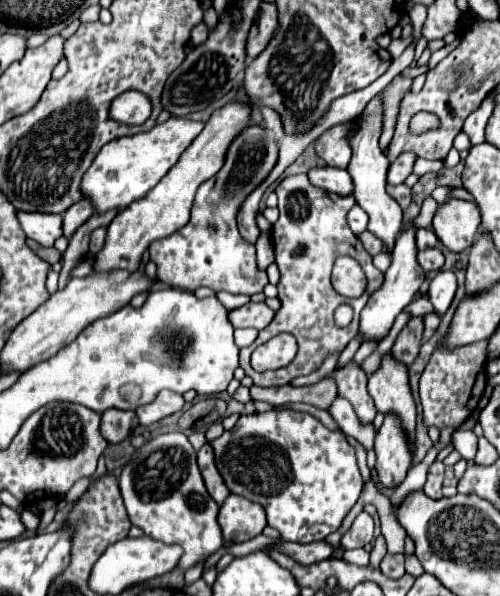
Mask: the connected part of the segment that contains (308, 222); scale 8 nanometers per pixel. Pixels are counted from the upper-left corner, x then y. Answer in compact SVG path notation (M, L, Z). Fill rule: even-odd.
M293 175L293 177L283 179L279 187L275 189L275 193L279 197L281 215L279 215L279 221L273 225L273 249L275 249L275 263L281 271L281 281L277 289L279 289L279 299L283 305L275 313L275 319L259 333L255 343L241 349L241 359L239 359L245 373L259 387L285 385L299 375L309 375L315 369L319 369L319 365L323 363L327 355L341 353L347 347L347 343L357 335L361 309L365 307L373 291L381 287L381 281L383 281L383 273L373 267L371 255L365 251L363 243L357 239L357 235L347 225L347 213L355 205L353 197L329 195L323 189L313 187L307 175ZM337 255L351 255L359 263L363 263L363 269L369 279L369 287L361 299L345 299L331 287L331 267ZM339 305L353 307L353 321L347 327L335 325L333 313ZM279 333L291 333L297 339L299 351L295 359L283 369L265 371L265 373L253 371L253 367L249 365L249 357L255 351L255 347L263 345L273 335L279 335Z

